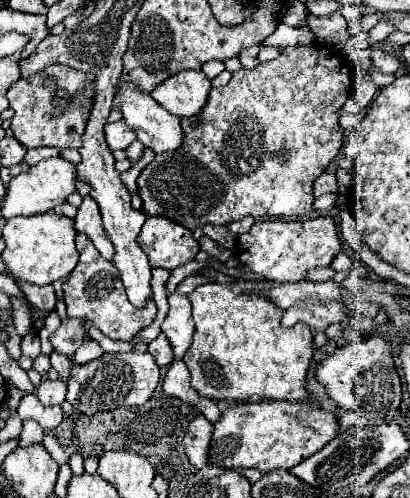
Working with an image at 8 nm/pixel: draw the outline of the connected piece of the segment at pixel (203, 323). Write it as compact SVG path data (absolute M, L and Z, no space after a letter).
M207 283L189 293L195 319L195 335L189 351L183 361L191 373L191 387L197 389L203 397L209 399L233 399L249 401L251 397L259 399L291 399L315 403L313 395L307 391L307 369L313 359L313 333L307 325L299 323L289 329L281 327L283 311L277 309L271 301L265 301L257 295L247 295L241 285L219 285Z

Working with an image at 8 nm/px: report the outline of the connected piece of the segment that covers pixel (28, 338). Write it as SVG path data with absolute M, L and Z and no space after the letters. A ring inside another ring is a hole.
M27 333L21 341L21 353L25 357L31 357L31 359L37 359L41 349L39 349L39 337L35 333Z

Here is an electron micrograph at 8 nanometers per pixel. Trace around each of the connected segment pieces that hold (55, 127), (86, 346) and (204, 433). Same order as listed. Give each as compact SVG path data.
M59 63L49 65L47 69L27 77L19 79L11 89L7 91L7 99L11 109L15 111L11 119L11 131L25 147L69 147L79 149L81 147L81 135L85 131L85 123L89 121L93 91L89 75L77 69Z
M97 341L83 343L83 345L77 349L73 363L77 363L77 365L83 365L83 363L89 363L89 361L95 361L95 359L99 359L101 355L103 355L103 349L99 347L99 343L97 343Z
M195 415L187 425L187 435L183 439L183 445L185 445L187 459L197 469L207 465L207 449L209 449L211 433L213 433L213 427L203 415Z

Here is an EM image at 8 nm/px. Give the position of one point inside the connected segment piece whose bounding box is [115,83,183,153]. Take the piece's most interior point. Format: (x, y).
(156, 129)

